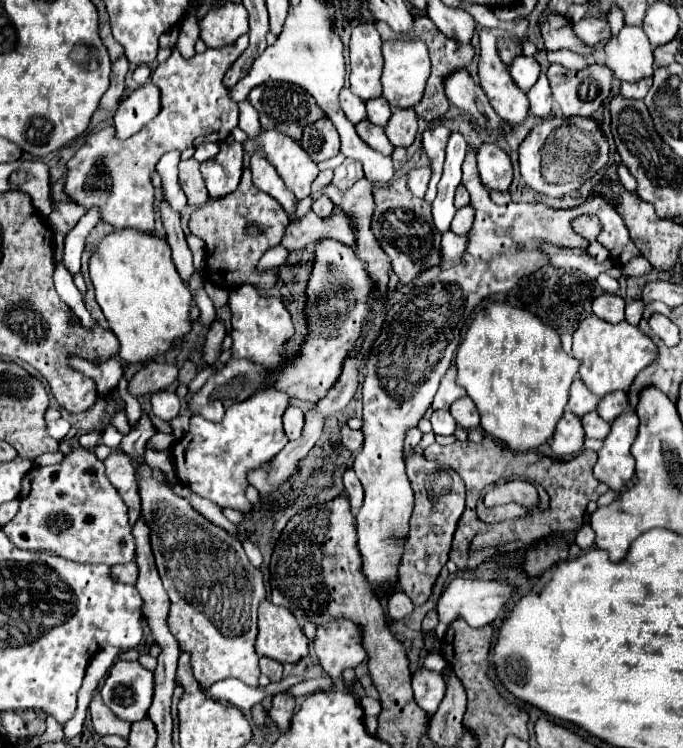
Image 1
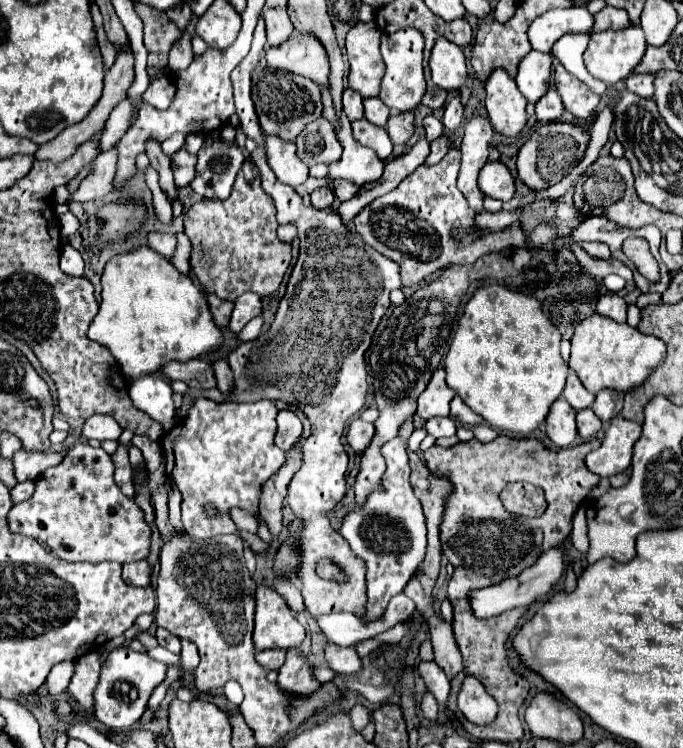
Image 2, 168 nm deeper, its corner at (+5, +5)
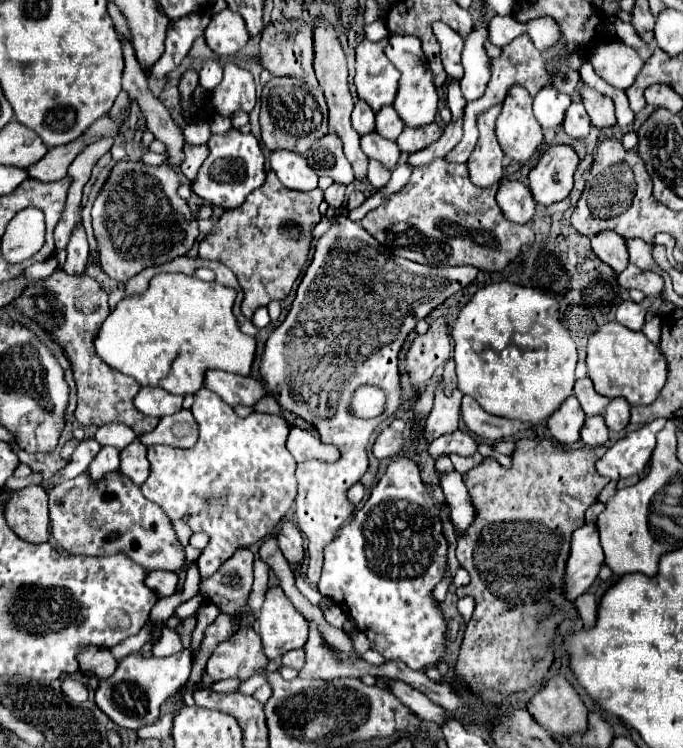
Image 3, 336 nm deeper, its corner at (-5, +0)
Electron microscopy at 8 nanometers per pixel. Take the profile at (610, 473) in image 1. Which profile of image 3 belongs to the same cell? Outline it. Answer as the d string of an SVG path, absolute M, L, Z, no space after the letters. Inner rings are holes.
M657 419L639 431L627 433L597 461L597 473L613 481L641 475L655 449L655 435L665 427L666 422L667 419Z

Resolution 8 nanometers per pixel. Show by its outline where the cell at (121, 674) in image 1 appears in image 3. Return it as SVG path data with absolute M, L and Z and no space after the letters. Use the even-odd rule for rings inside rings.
M183 649L171 657L143 657L139 653L127 655L119 661L115 673L105 681L97 683L95 703L97 707L119 727L125 729L141 729L159 719L161 705L179 691L181 685L187 683L191 673L191 651Z

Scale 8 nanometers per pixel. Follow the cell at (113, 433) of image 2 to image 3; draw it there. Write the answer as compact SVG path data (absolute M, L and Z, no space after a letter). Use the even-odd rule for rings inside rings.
M107 423L101 425L95 441L99 441L99 445L115 447L115 449L125 449L137 435L131 431L131 427L127 427L125 423Z

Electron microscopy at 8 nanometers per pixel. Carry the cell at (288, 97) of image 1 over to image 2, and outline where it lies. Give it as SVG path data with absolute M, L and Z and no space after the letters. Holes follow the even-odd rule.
M255 70L253 72L253 102L265 134L275 134L287 142L293 142L305 124L321 116L319 86L303 76L289 74L287 70Z

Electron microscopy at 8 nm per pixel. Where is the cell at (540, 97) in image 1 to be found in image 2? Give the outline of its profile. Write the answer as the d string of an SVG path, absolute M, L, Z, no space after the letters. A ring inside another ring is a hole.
M551 86L545 96L539 98L539 102L535 102L535 116L539 122L547 124L547 122L555 122L559 120L563 114L563 102L559 98L559 94L555 92L555 88Z

